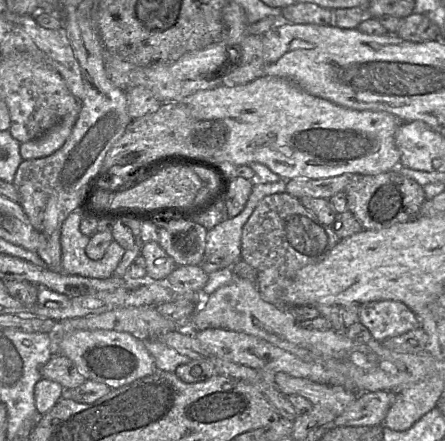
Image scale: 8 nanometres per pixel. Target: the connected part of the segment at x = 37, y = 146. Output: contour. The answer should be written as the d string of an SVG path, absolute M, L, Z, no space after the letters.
M78 111L71 112L58 124L35 140L21 143L19 152L23 160L47 157L60 149L70 136Z

